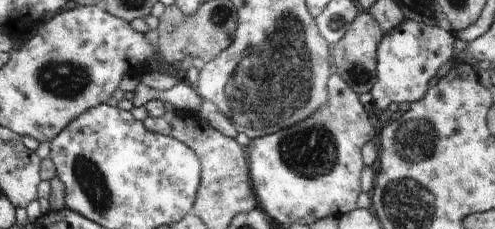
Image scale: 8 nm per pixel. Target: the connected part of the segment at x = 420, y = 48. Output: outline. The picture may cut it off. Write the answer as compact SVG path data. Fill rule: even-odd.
M405 19L401 26L398 26L392 32L388 32L384 38L382 38L381 46L378 46L378 60L377 60L377 84L371 89L373 98L373 106L375 111L384 110L386 106L390 106L392 102L416 102L420 100L424 94L426 94L426 88L428 88L428 80L440 72L438 68L446 62L446 60L452 60L452 46L454 46L454 36L450 32L446 32L446 29L439 26L430 26L422 24L420 22L414 22L414 20Z

